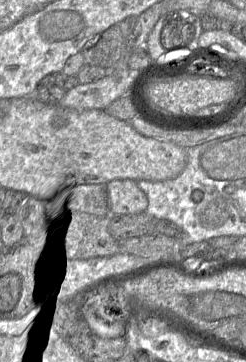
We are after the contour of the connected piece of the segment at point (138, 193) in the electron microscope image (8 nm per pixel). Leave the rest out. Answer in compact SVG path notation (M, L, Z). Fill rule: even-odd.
M129 179L107 183L108 209L112 216L138 214L146 211L148 199L137 182Z

